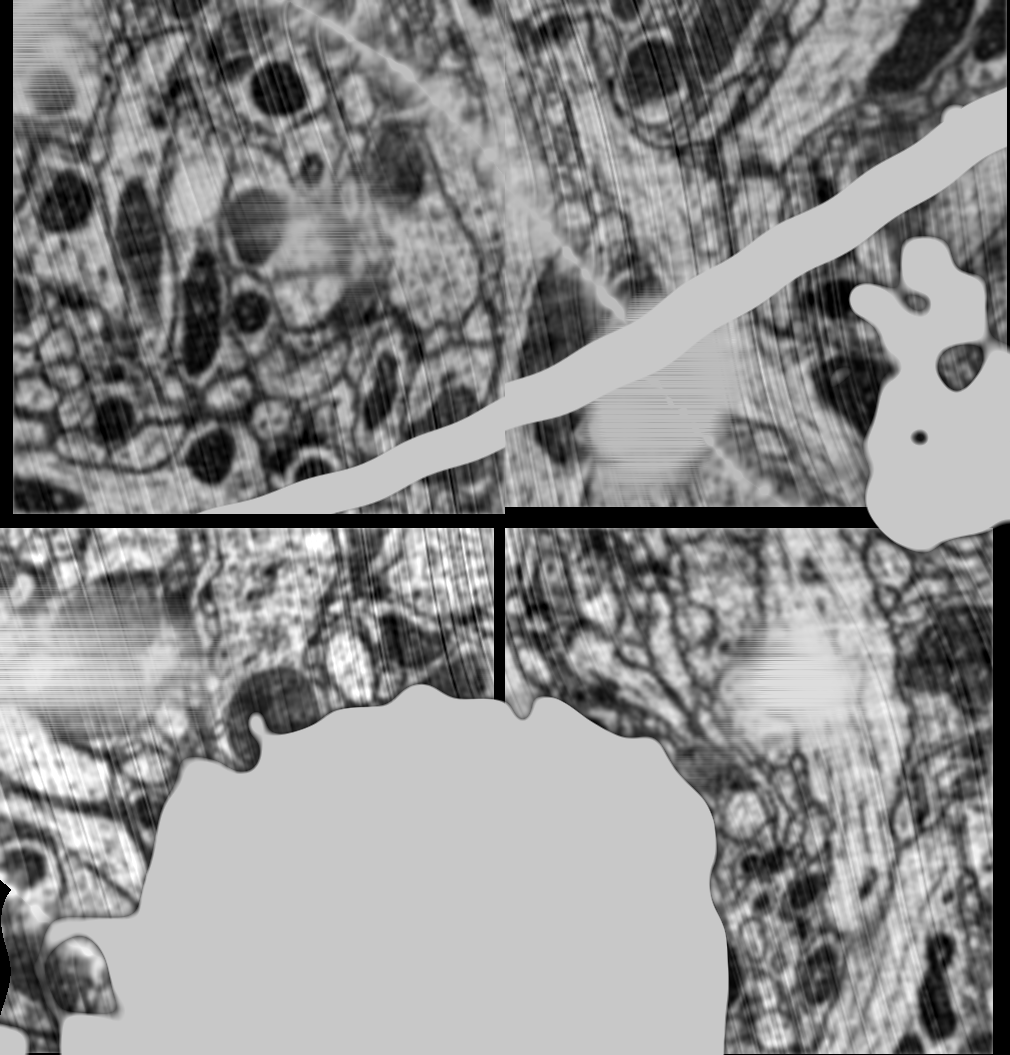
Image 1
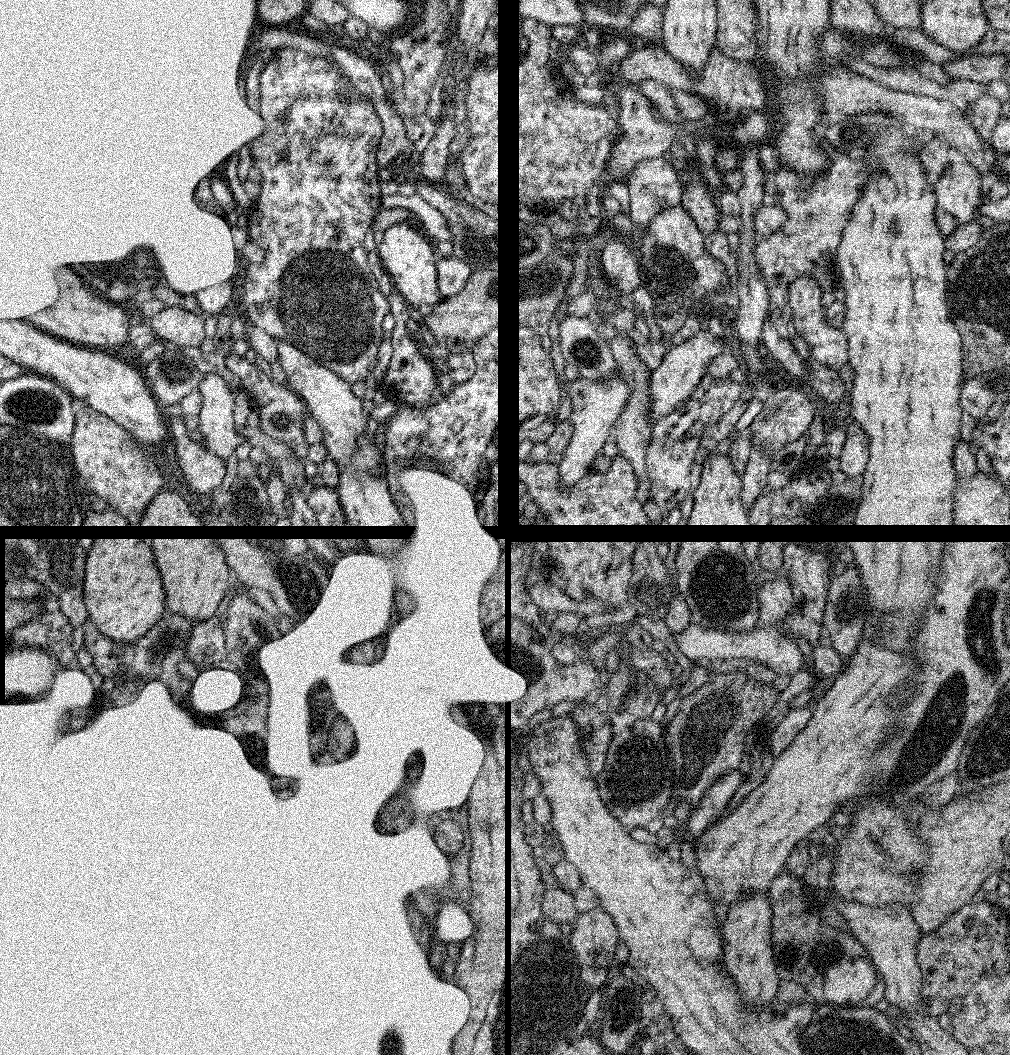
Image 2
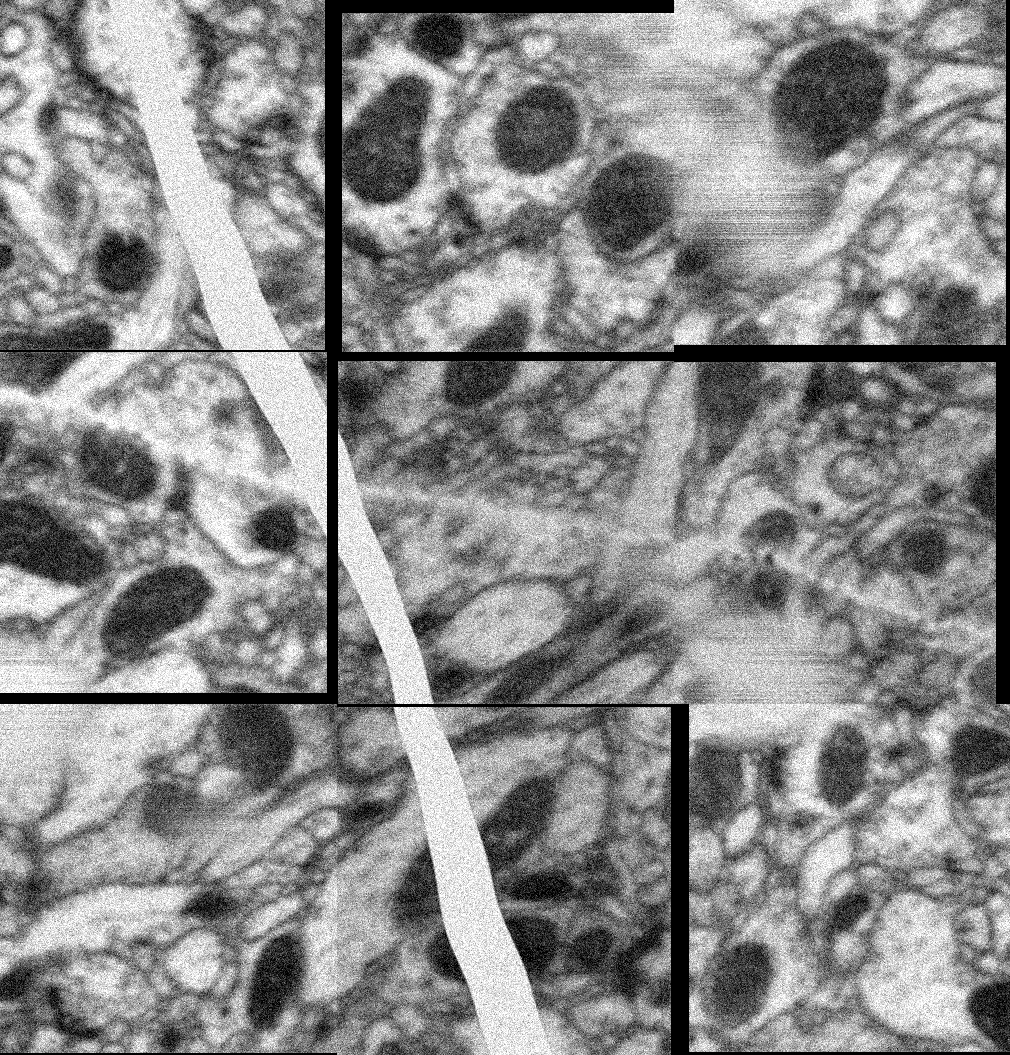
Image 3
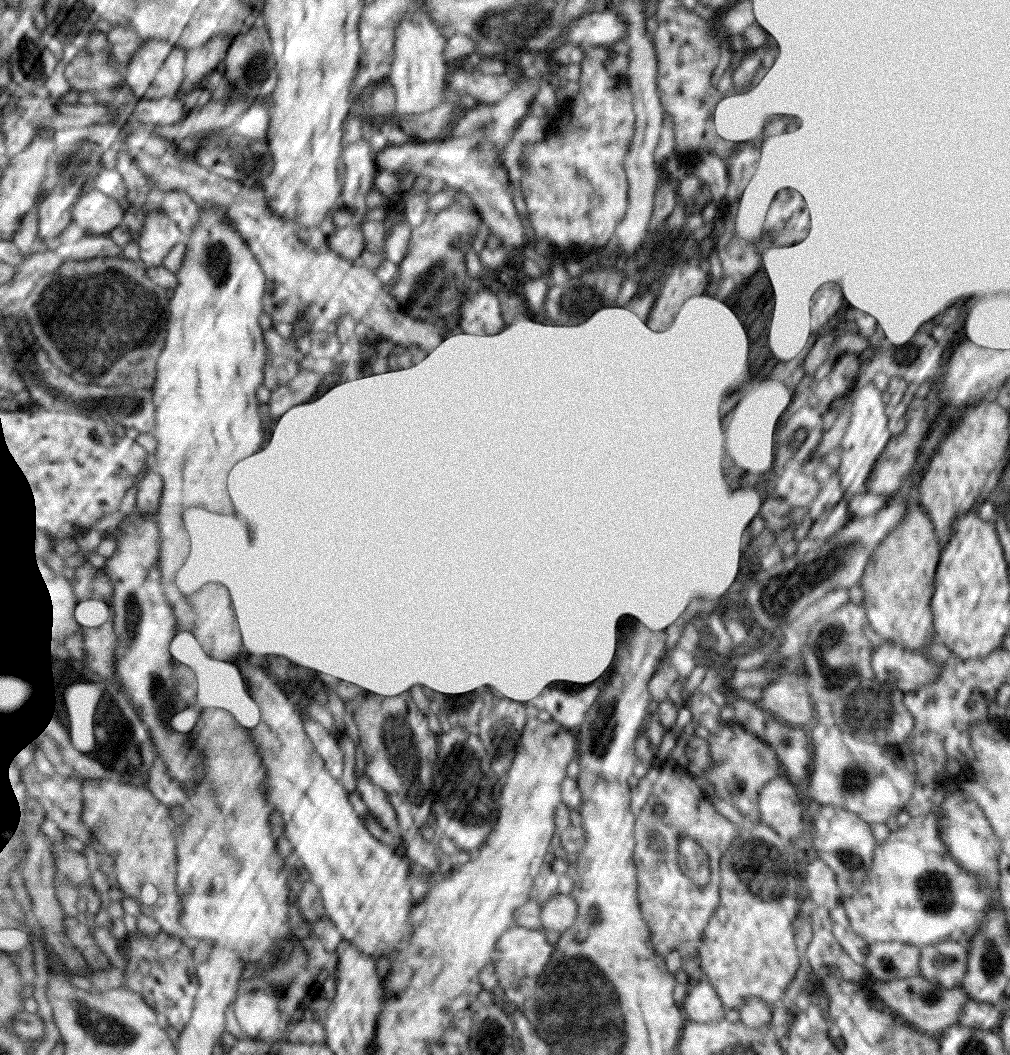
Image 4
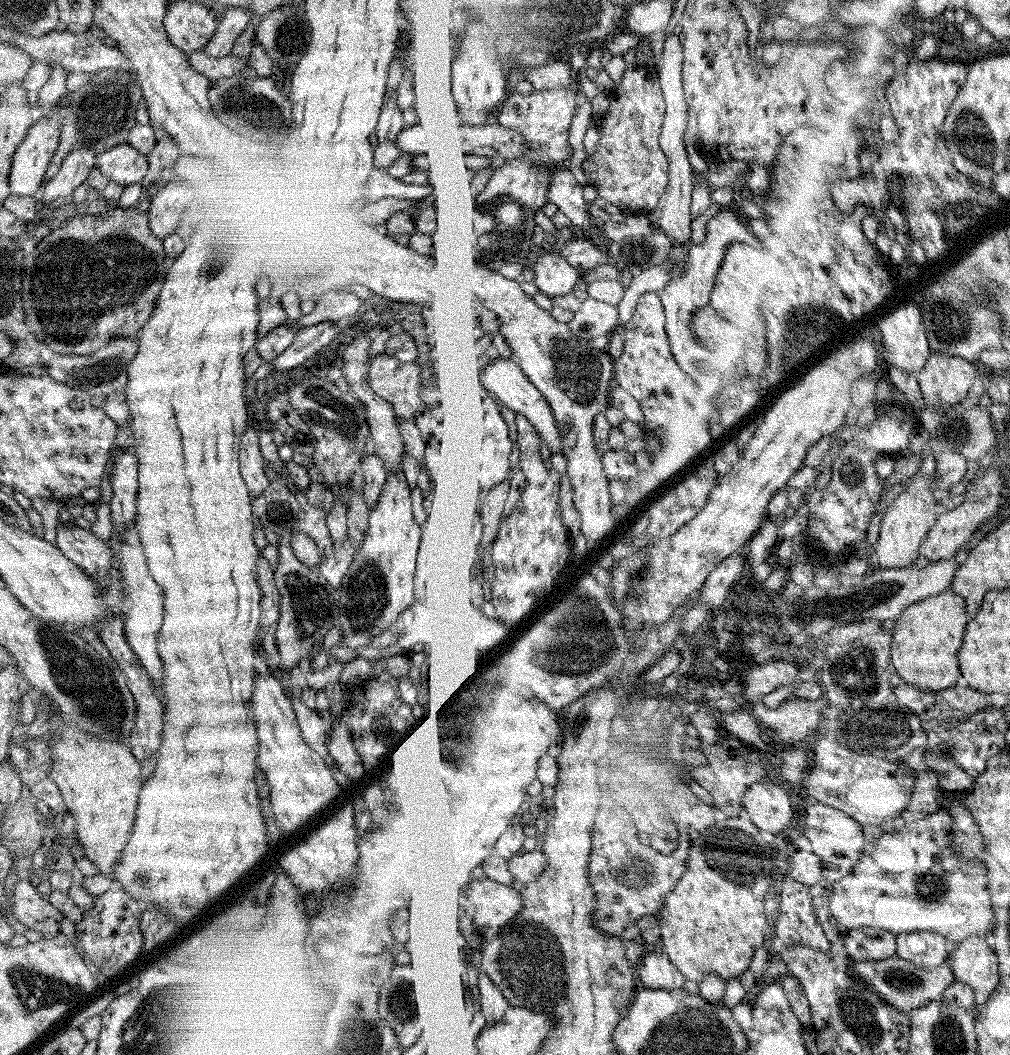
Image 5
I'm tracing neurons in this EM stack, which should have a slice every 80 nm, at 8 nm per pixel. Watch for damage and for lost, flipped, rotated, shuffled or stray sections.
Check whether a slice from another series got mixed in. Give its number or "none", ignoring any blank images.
3

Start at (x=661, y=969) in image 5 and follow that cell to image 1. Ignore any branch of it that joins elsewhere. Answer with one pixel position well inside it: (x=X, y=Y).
(x=479, y=325)

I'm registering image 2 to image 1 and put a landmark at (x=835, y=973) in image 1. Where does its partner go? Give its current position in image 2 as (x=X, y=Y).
(x=869, y=605)

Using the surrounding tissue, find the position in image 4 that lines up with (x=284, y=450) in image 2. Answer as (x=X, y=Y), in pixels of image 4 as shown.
(x=788, y=470)

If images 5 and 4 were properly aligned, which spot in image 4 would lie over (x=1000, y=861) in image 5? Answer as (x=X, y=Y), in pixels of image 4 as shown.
(x=1006, y=857)

